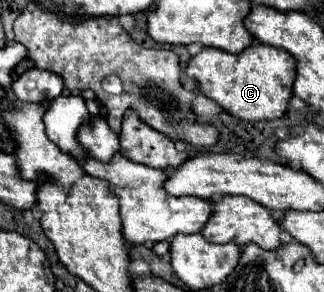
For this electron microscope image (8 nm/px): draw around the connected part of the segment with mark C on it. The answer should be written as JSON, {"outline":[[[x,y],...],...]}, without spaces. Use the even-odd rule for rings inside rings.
{"outline":[[[264,43],[250,45],[240,55],[230,55],[222,49],[206,47],[190,59],[186,75],[196,79],[196,89],[216,101],[230,115],[244,121],[268,121],[286,113],[296,77],[296,59],[284,51]]]}

